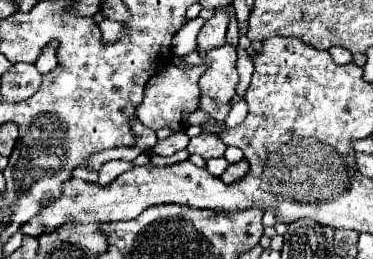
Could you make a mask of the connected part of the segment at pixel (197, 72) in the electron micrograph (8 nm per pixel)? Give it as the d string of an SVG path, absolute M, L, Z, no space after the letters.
M200 50L198 54L202 58L202 62L198 66L186 66L186 68L166 66L156 76L152 76L152 80L148 80L144 100L142 100L142 104L138 106L138 112L136 112L144 126L148 126L152 130L170 128L172 132L182 132L182 130L188 128L188 116L194 114L196 108L198 108L198 98L200 98L198 78L208 70L206 52Z

